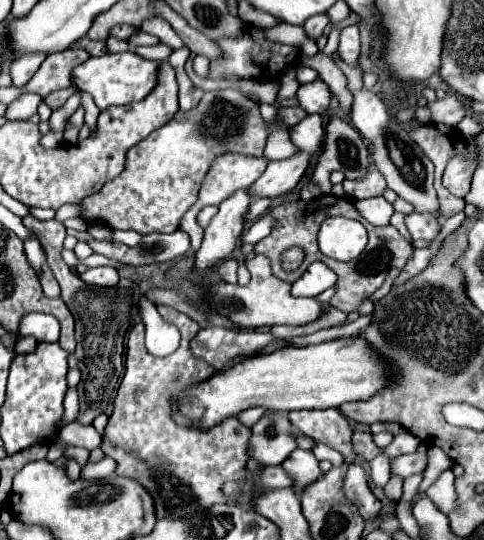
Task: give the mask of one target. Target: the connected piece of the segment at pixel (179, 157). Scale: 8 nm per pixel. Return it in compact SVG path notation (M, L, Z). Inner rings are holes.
M226 89L204 93L194 109L178 111L174 119L134 145L128 151L126 169L80 203L82 215L88 223L102 223L110 229L134 229L144 235L172 233L178 229L184 213L196 203L212 161L224 153L262 157L268 135L268 125L258 111L258 103L240 91ZM224 115L232 121L232 133L218 137L220 117Z

